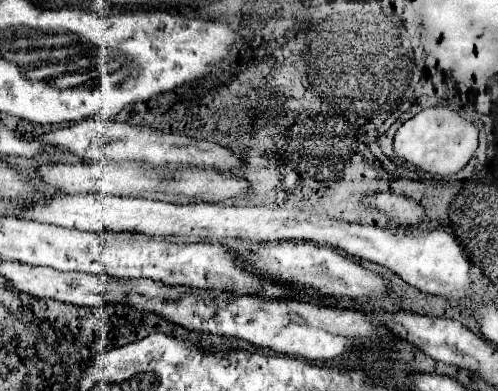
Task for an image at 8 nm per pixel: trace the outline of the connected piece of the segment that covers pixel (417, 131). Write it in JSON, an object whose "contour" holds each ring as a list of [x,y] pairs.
{"contour":[[[444,107],[420,111],[418,115],[402,123],[394,135],[394,153],[398,159],[412,163],[414,167],[438,177],[450,177],[460,169],[464,169],[470,157],[474,155],[476,147],[478,147],[478,129],[474,127],[474,123],[462,119],[456,111]]]}

